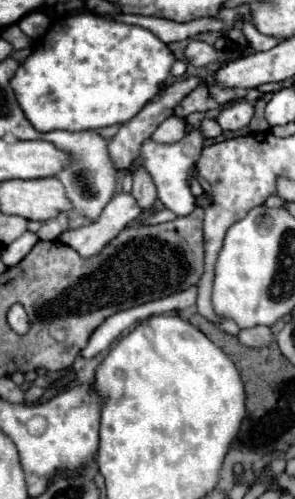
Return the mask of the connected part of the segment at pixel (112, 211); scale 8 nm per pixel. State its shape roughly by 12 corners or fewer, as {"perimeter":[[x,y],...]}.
{"perimeter":[[121,192],[99,220],[65,230],[59,240],[87,262],[137,216],[135,198]]}

